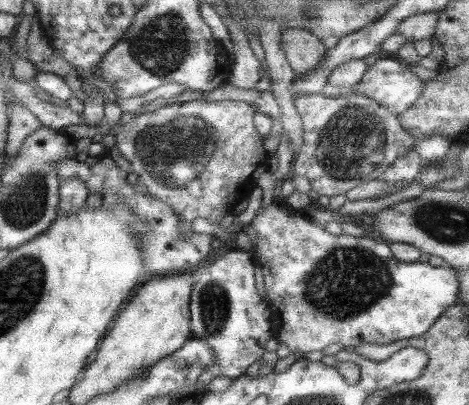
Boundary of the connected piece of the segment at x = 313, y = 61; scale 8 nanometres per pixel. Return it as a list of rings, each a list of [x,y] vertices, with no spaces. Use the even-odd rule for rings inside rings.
[[[290,28],[288,32],[281,32],[282,60],[297,76],[316,70],[322,64],[326,50],[323,40],[308,30]]]

